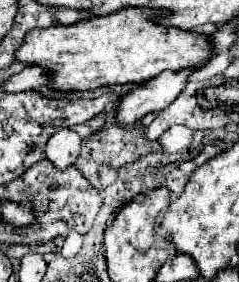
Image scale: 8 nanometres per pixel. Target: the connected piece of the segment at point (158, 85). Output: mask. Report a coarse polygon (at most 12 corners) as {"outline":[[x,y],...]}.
{"outline":[[194,68],[154,76],[124,96],[120,122],[170,106]]}

